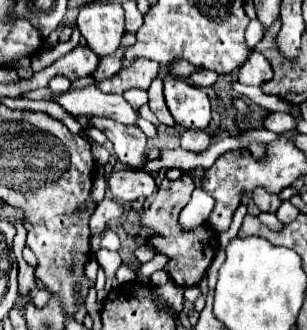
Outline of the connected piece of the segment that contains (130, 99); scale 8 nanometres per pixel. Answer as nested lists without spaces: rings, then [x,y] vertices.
[[[140,89],[127,90],[123,93],[123,97],[135,109],[139,109],[148,102],[147,92]]]

